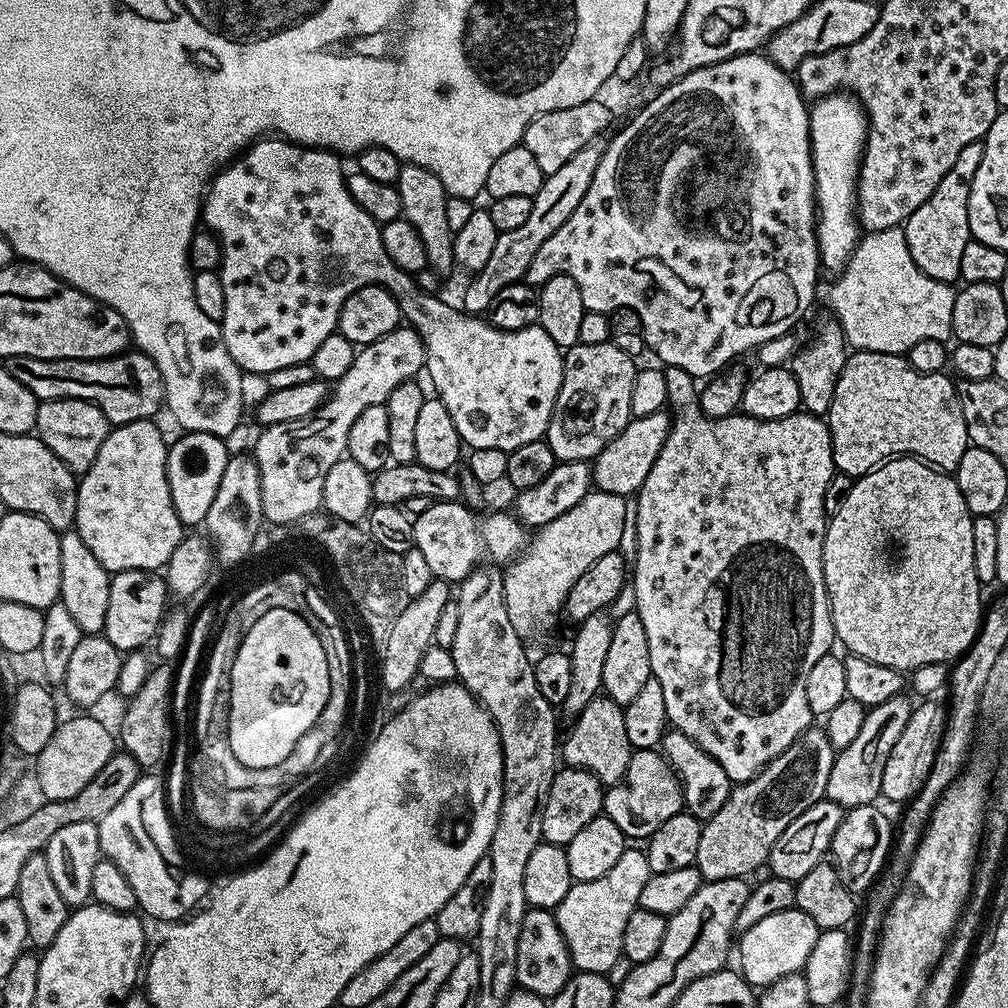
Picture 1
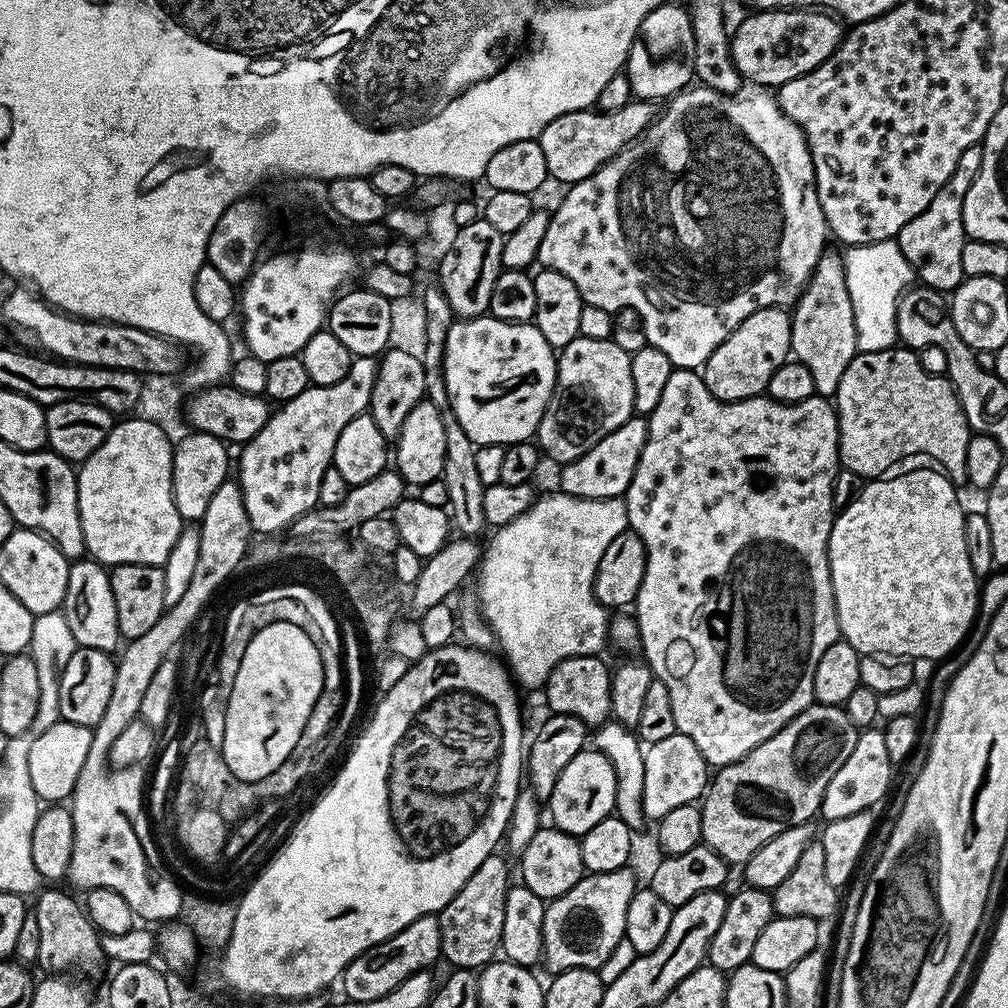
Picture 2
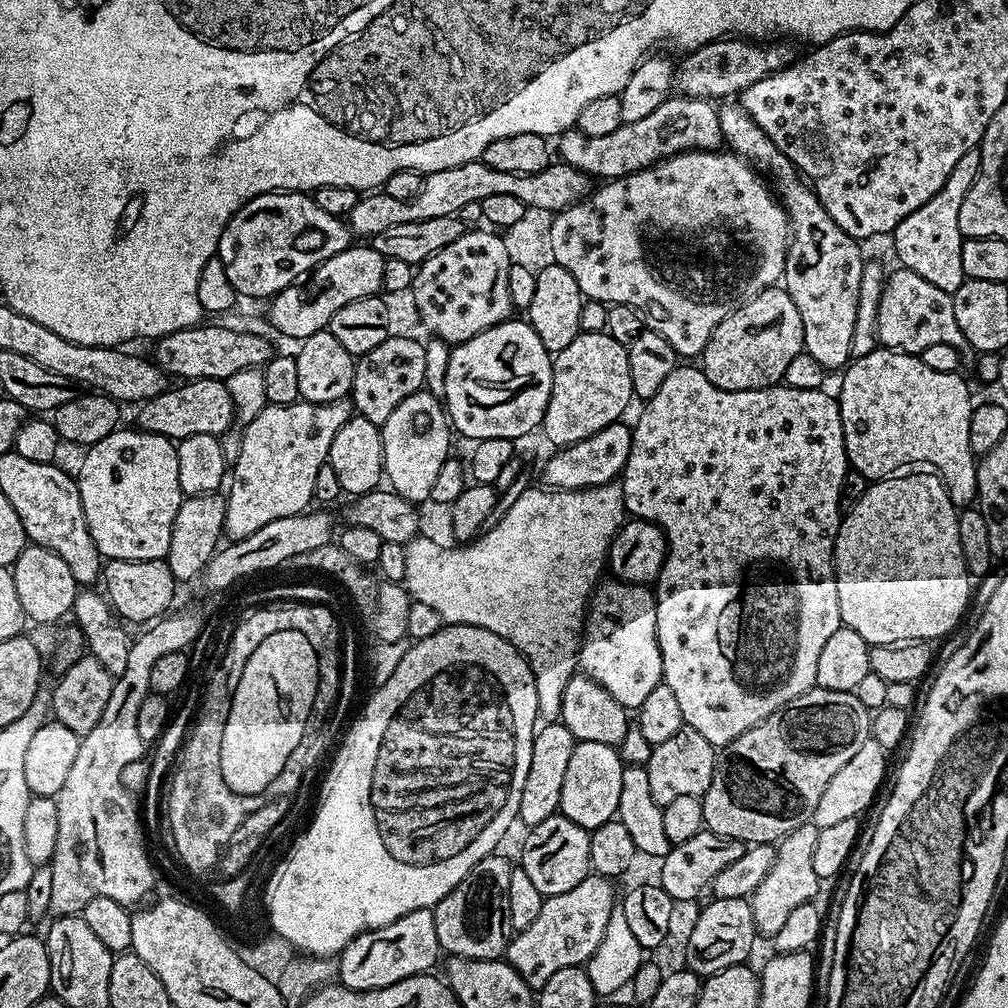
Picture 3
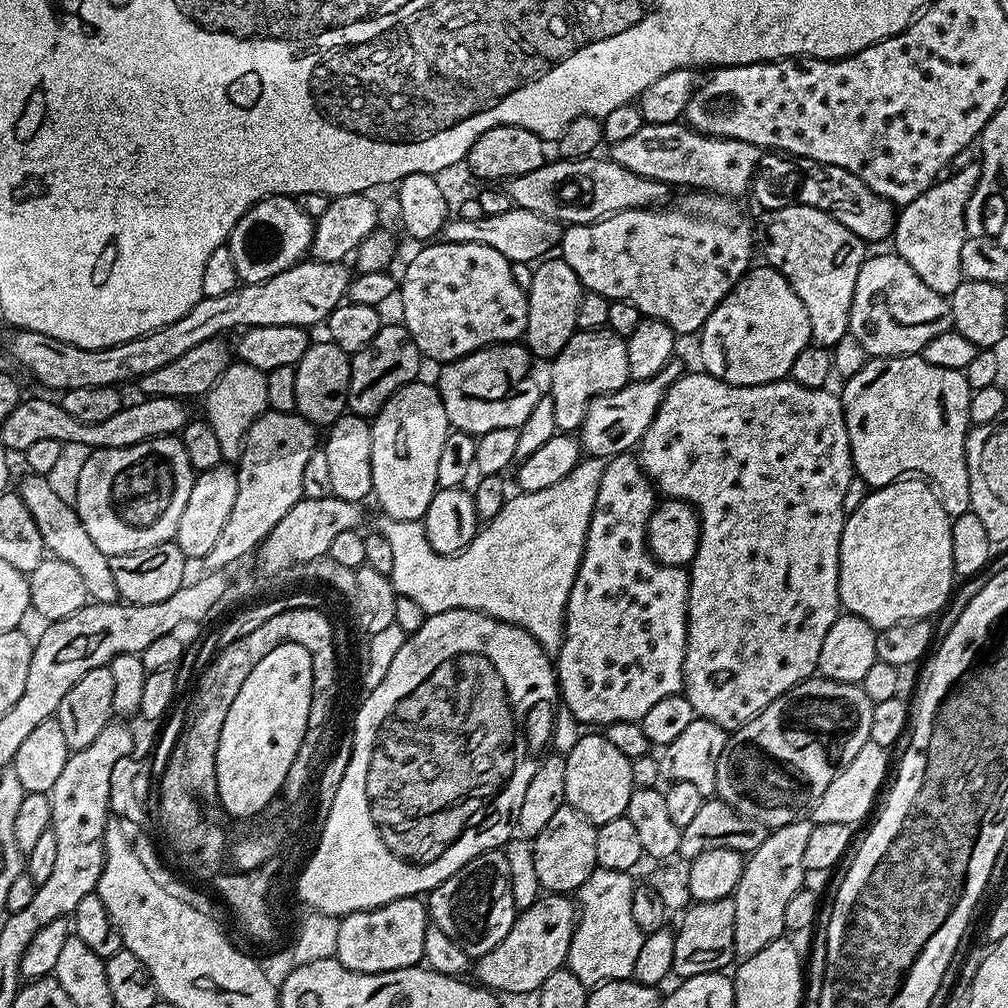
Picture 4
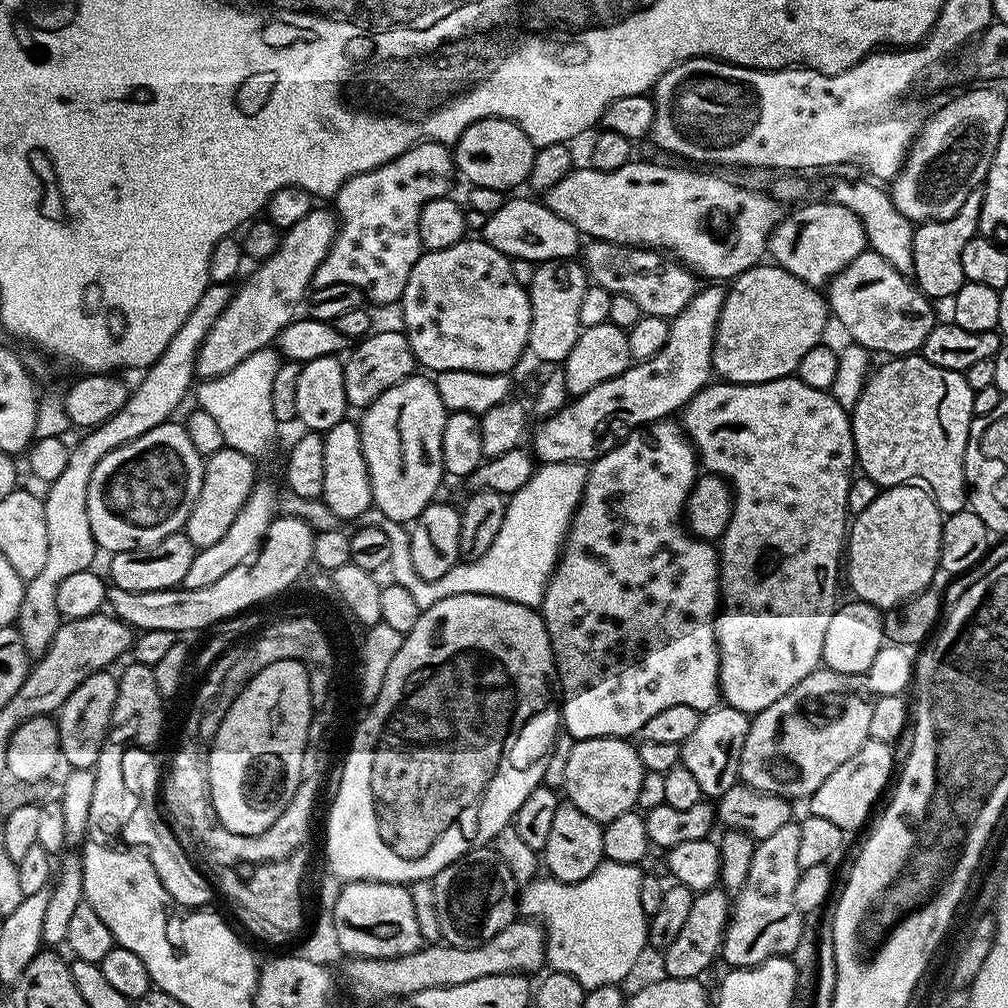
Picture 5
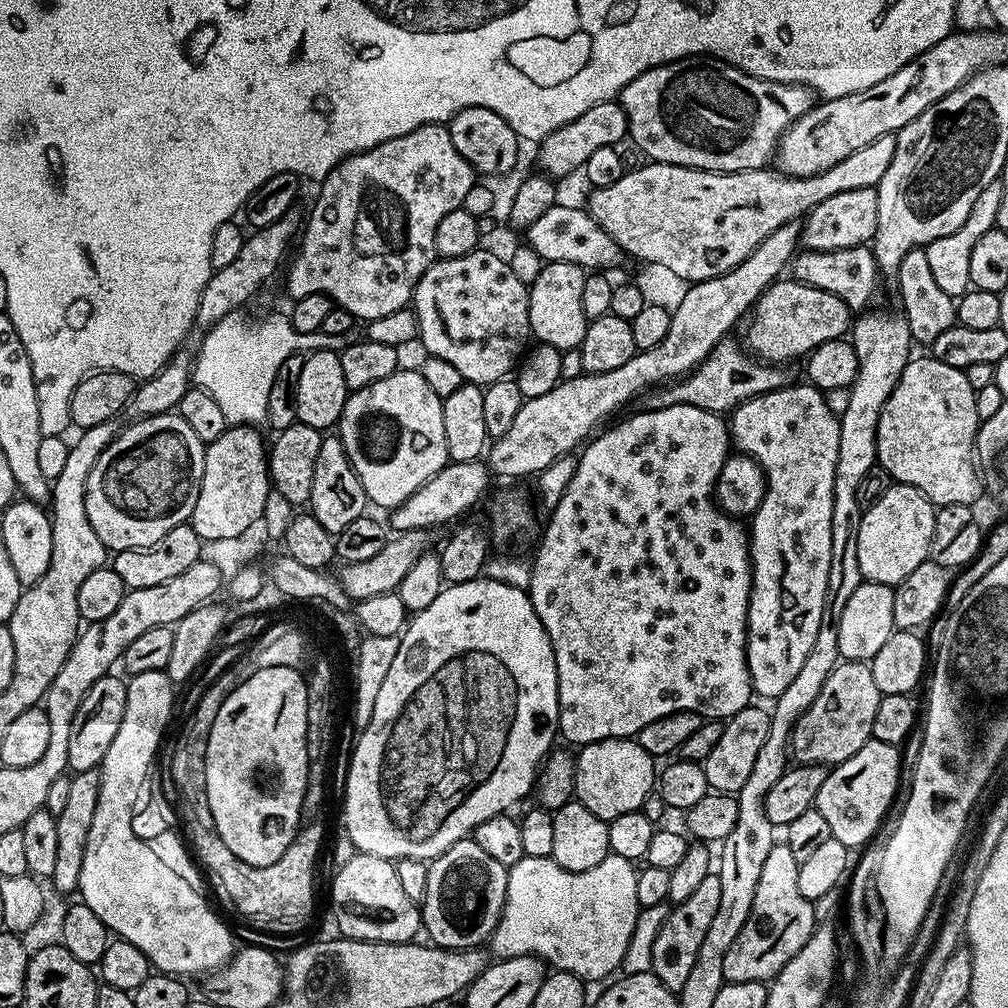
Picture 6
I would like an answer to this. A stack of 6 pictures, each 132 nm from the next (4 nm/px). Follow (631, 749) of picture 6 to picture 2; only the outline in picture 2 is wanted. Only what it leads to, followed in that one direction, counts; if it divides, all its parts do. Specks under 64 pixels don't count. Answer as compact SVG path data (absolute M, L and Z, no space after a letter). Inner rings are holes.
M585 750L574 754L566 770L558 777L558 782L546 801L546 808L552 811L551 823L558 830L577 838L586 834L593 826L598 826L602 818L613 815L616 807L616 779L610 758L595 750Z

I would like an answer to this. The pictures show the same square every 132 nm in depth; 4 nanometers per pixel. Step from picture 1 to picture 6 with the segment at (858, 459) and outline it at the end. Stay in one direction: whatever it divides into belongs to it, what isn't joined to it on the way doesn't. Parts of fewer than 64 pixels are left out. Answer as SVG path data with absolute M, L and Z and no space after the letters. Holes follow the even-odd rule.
M924 354L921 360L917 358L909 359L908 365L902 370L902 374L898 378L898 386L894 386L894 390L890 394L890 398L886 398L886 406L882 406L880 417L878 418L878 430L876 431L876 458L879 467L882 467L892 476L893 481L898 484L909 484L920 491L921 494L928 497L933 505L942 504L967 504L975 505L975 500L979 498L980 492L982 496L982 476L978 471L977 461L974 459L976 450L976 431L980 428L981 421L978 418L978 410L976 409L976 389L970 386L970 382L966 382L966 374L963 368L955 368L954 366L946 366L946 362L938 362L932 359L931 355Z

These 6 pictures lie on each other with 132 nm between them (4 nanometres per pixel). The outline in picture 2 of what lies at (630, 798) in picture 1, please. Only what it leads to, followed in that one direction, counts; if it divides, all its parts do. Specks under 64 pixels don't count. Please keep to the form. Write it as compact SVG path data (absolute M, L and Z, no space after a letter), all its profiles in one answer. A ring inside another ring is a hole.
M676 731L662 742L654 742L644 748L646 778L642 789L642 810L649 821L658 822L678 806L696 804L703 797L710 783L710 766L702 758L702 750Z

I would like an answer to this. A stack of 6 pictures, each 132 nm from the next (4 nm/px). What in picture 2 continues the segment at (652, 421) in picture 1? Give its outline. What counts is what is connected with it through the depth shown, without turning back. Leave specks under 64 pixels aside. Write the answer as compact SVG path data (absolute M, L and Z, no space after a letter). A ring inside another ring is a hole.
M633 414L629 420L622 422L622 426L618 426L618 430L606 434L602 442L590 446L586 454L574 458L559 469L559 491L574 498L590 498L591 500L623 497L634 478L634 470L638 470L638 458L642 458L642 446L646 446L647 433L647 419L643 415Z

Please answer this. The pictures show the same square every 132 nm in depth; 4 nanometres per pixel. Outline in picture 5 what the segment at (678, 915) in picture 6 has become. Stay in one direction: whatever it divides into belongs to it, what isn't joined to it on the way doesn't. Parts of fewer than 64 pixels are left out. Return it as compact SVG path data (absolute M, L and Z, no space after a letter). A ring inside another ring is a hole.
M717 886L698 892L694 895L694 906L690 906L690 914L678 938L670 942L668 948L663 949L664 972L669 980L694 980L703 977L703 972L715 960L719 961L724 946L724 932L728 928L730 919L730 896L723 887Z

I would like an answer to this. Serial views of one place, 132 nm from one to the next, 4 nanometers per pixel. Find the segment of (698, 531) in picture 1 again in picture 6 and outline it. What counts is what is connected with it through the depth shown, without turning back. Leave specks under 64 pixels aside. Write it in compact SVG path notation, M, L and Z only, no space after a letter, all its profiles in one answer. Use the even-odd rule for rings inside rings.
M807 382L789 383L783 388L758 394L746 402L742 402L730 413L730 440L736 444L741 453L750 456L760 463L764 471L764 497L758 510L750 517L750 551L752 553L752 593L748 603L748 669L752 679L752 690L757 697L775 698L798 678L798 670L802 670L802 662L806 662L806 654L810 654L810 646L814 646L814 638L818 638L818 626L822 622L822 610L826 602L826 586L830 578L830 554L832 553L832 515L834 514L834 474L838 466L838 442L840 441L840 421L826 406L824 392Z

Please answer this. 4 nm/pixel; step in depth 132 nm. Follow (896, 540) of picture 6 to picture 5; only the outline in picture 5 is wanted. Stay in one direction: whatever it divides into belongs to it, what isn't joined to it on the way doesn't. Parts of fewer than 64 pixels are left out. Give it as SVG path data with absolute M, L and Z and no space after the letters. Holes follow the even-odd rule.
M909 482L883 489L866 510L854 516L846 537L846 584L848 580L856 595L853 597L861 604L873 604L876 608L887 610L925 591L931 585L928 583L938 576L943 525L944 516L927 488Z

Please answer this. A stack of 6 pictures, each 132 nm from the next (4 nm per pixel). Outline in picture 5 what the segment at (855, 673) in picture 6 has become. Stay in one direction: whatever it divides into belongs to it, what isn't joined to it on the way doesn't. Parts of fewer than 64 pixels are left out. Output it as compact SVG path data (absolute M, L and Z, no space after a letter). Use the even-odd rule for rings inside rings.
M819 667L810 673L794 690L782 694L774 706L766 706L766 710L755 713L751 717L746 742L742 744L740 759L740 780L749 784L754 790L765 792L771 796L781 796L783 800L797 802L810 798L842 766L849 758L854 758L858 750L868 739L870 730L870 710L873 693L868 691L864 676L854 674L838 674L826 667Z

